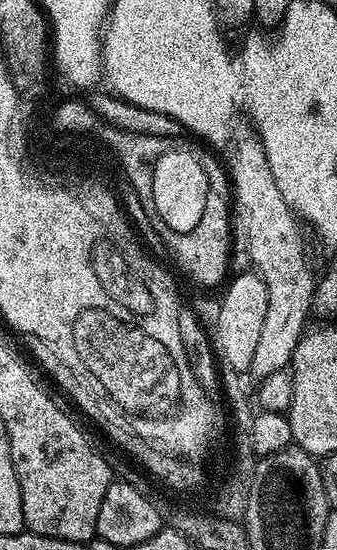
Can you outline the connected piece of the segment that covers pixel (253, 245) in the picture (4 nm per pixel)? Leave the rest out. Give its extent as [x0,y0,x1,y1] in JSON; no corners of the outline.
[229,136,315,378]

